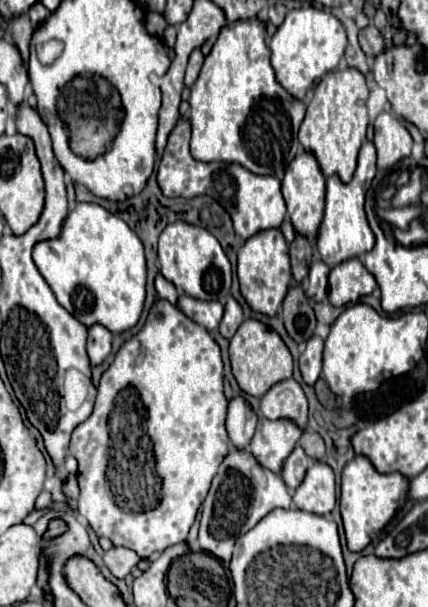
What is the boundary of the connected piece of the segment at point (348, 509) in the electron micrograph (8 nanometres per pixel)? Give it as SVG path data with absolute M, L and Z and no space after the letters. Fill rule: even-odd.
M355 456L343 468L341 476L341 516L347 536L347 546L351 552L361 552L367 544L371 544L377 534L393 520L393 516L405 506L409 492L409 478L399 472L381 474L375 470L367 456Z

